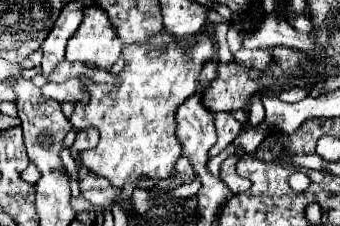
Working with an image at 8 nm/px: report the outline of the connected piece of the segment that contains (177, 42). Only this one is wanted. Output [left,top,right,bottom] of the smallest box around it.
[72,28,216,188]

